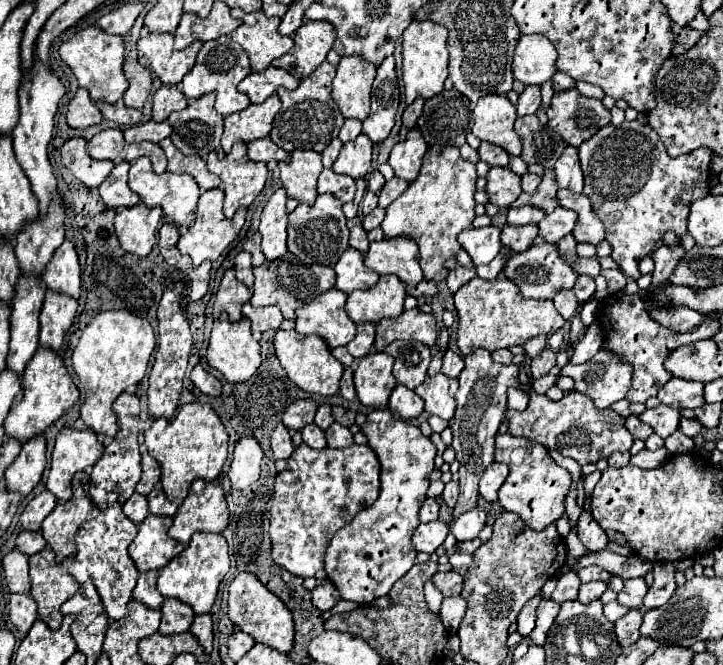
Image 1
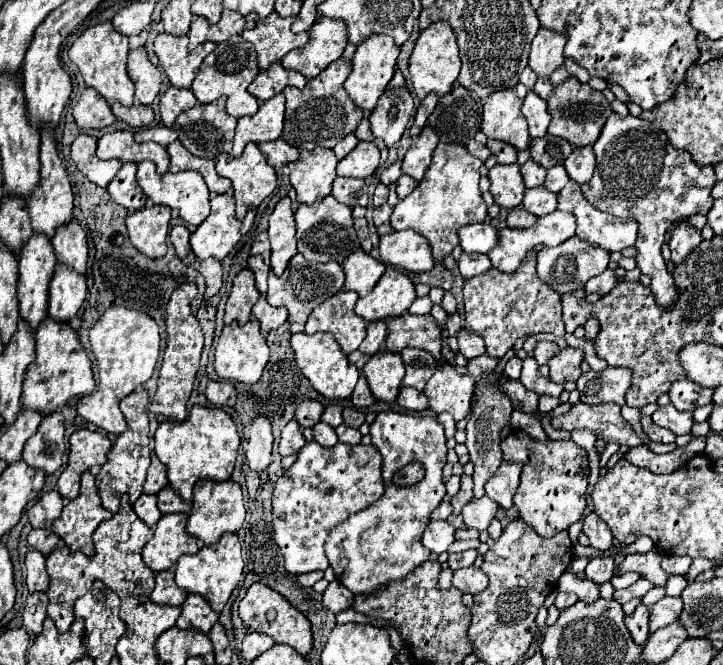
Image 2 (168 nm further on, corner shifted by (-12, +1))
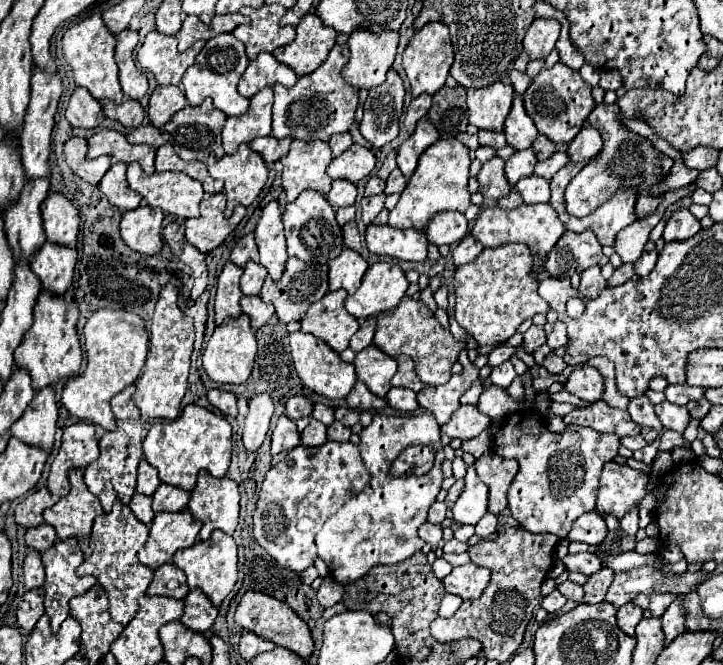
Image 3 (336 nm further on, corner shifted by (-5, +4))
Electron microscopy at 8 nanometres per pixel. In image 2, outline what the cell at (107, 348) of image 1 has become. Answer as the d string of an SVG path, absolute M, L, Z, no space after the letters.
M110 307L90 329L90 349L98 363L98 387L92 395L78 401L78 413L96 427L120 435L128 427L118 405L152 377L160 355L160 329L146 313L128 307Z

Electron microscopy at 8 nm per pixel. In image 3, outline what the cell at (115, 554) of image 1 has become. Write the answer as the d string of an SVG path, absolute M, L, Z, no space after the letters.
M117 502L113 508L115 508L113 512L101 514L95 518L91 540L89 540L89 548L93 552L89 558L83 553L85 562L77 568L76 573L79 578L93 576L97 580L97 584L105 588L105 592L109 596L111 618L115 622L127 626L133 620L133 616L137 614L139 598L145 596L145 590L153 578L153 570L149 570L147 566L143 566L137 560L137 552L147 542L149 530L143 522L137 522L137 518L131 514L129 506L123 506Z

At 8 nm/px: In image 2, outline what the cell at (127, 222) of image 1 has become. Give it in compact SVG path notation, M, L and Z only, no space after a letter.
M152 205L128 213L126 217L132 245L146 257L166 255L166 237L170 229L170 209L164 205Z

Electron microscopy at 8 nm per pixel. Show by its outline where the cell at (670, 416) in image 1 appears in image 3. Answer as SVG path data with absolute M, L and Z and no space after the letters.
M661 402L659 406L655 406L655 412L661 420L661 424L665 428L671 428L671 430L677 430L679 434L689 426L689 412L685 406L677 406L677 404L671 404L671 402Z

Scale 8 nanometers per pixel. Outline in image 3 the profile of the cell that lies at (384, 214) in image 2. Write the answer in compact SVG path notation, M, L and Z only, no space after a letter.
M377 194L377 196L369 196L361 200L361 210L363 210L363 222L371 224L375 220L375 216L383 210L385 204L385 194Z

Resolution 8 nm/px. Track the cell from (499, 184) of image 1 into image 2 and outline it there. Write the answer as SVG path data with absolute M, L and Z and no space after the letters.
M518 163L512 165L494 165L488 171L490 179L490 193L494 195L494 203L506 209L514 209L522 203L524 197L524 179L520 177Z

